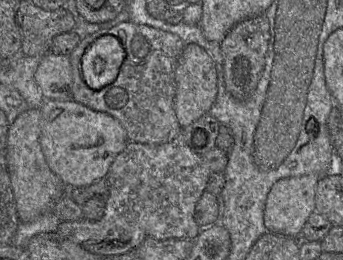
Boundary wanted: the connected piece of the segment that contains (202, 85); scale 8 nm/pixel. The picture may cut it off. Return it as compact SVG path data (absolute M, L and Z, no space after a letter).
M190 43L184 46L175 70L174 109L180 126L186 127L205 114L209 114L217 96L216 66L207 51Z

